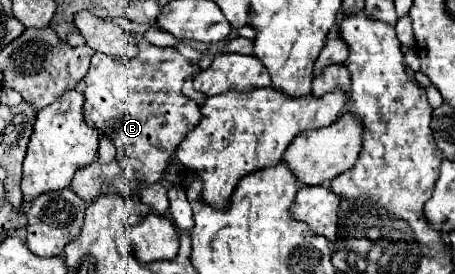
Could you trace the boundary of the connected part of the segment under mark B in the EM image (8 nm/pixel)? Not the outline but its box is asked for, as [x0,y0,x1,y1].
[84,36,200,184]

